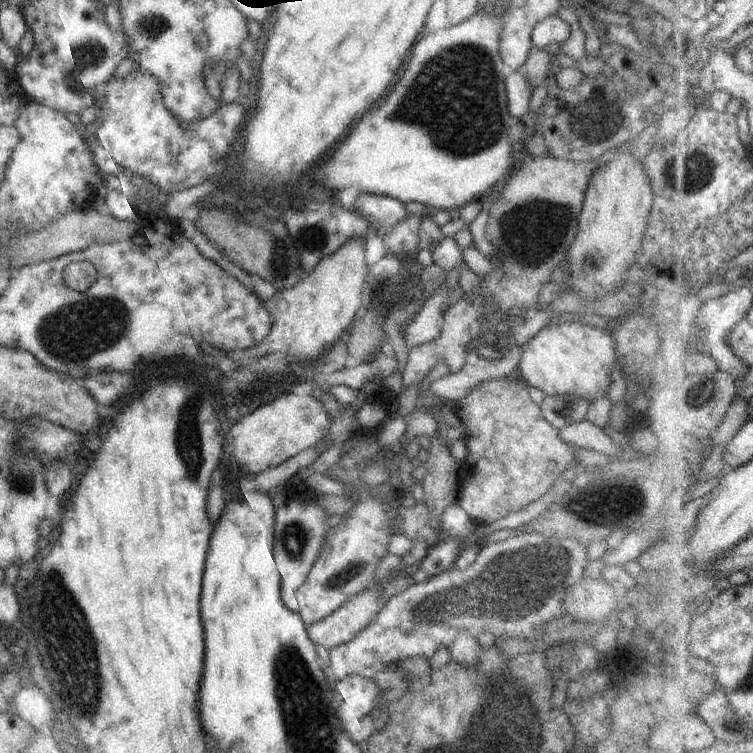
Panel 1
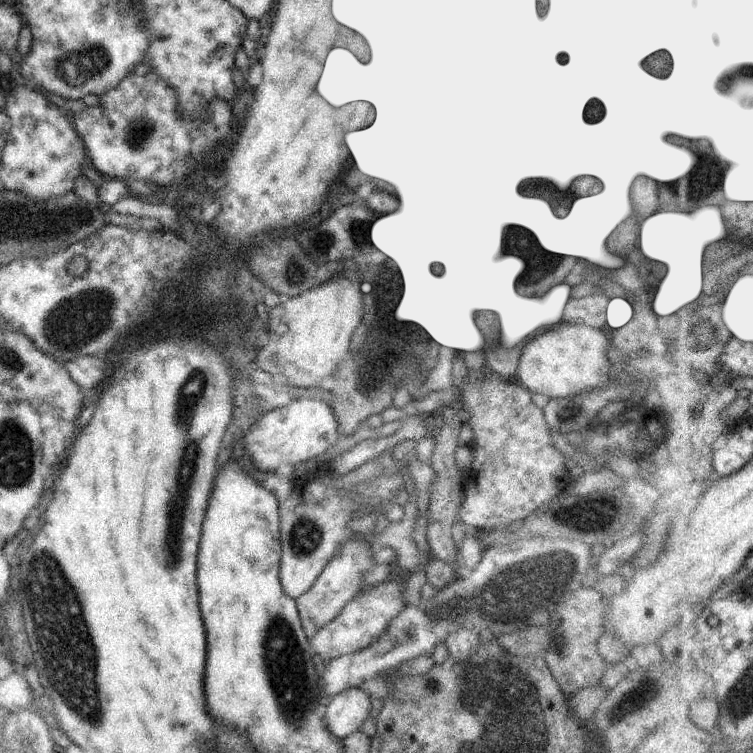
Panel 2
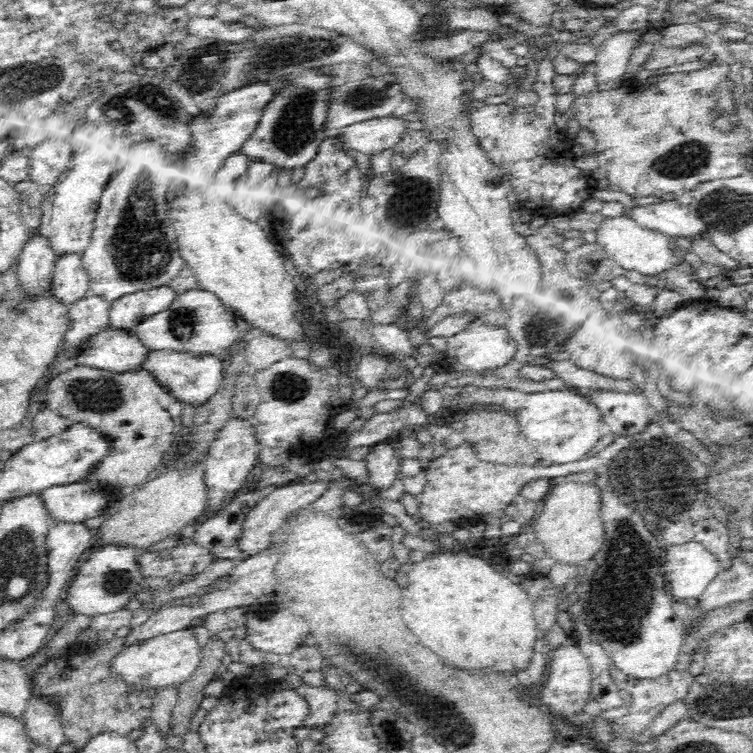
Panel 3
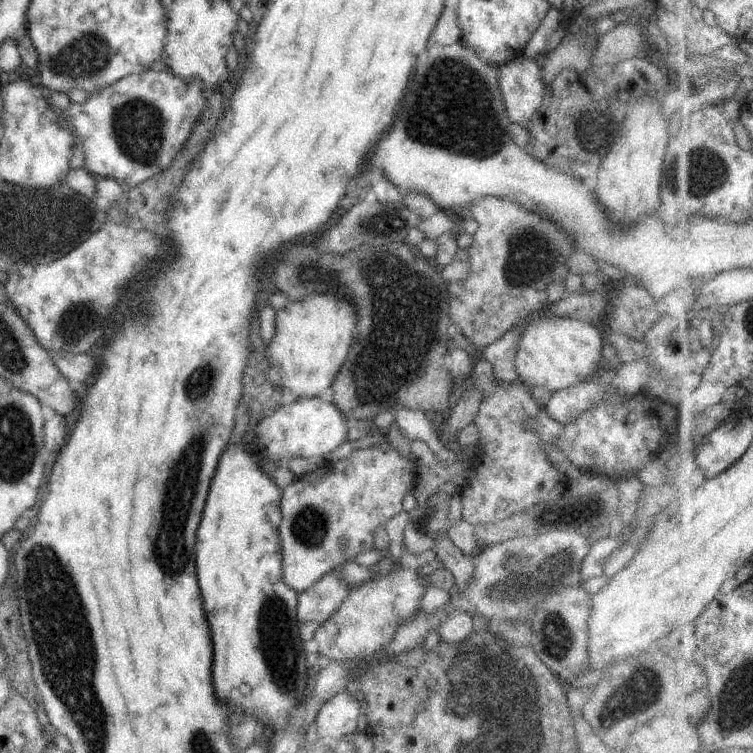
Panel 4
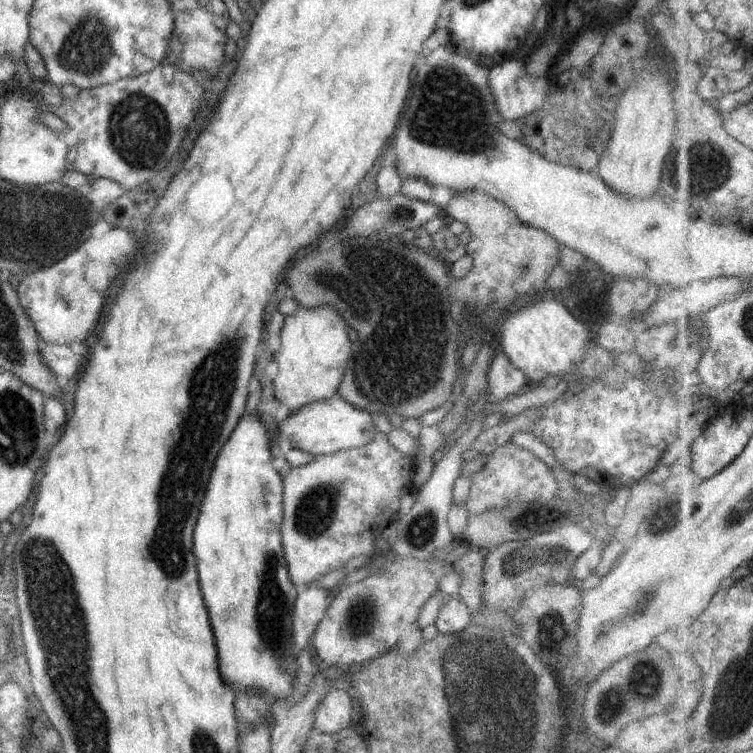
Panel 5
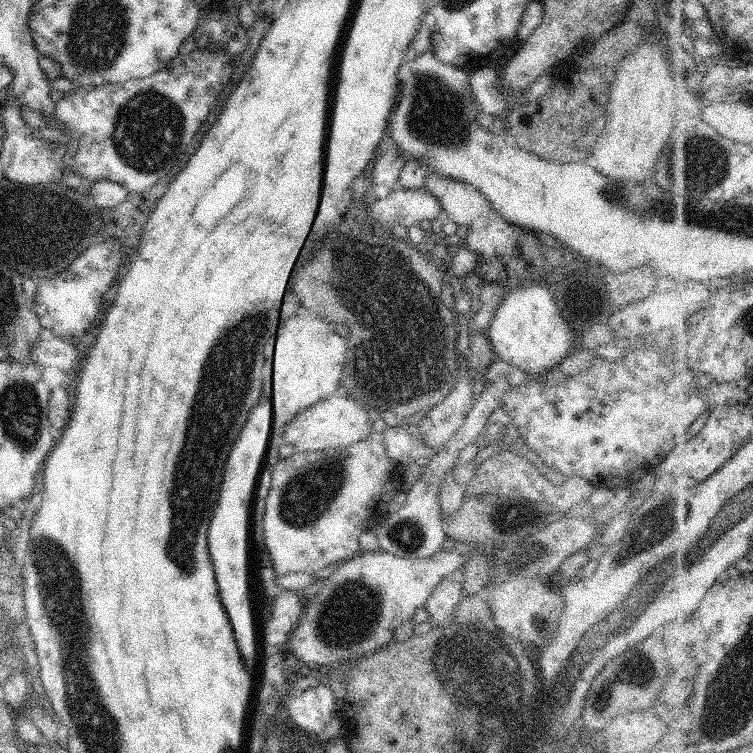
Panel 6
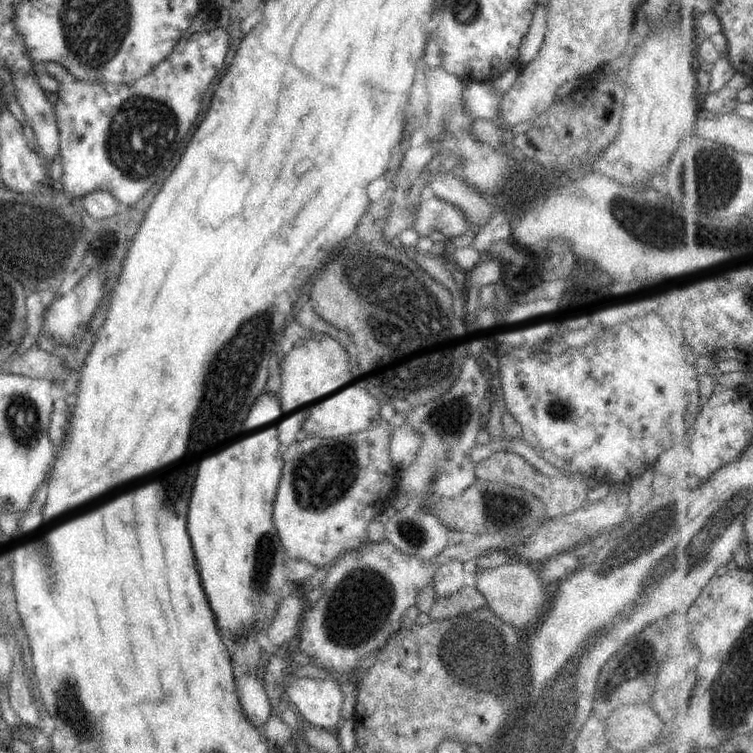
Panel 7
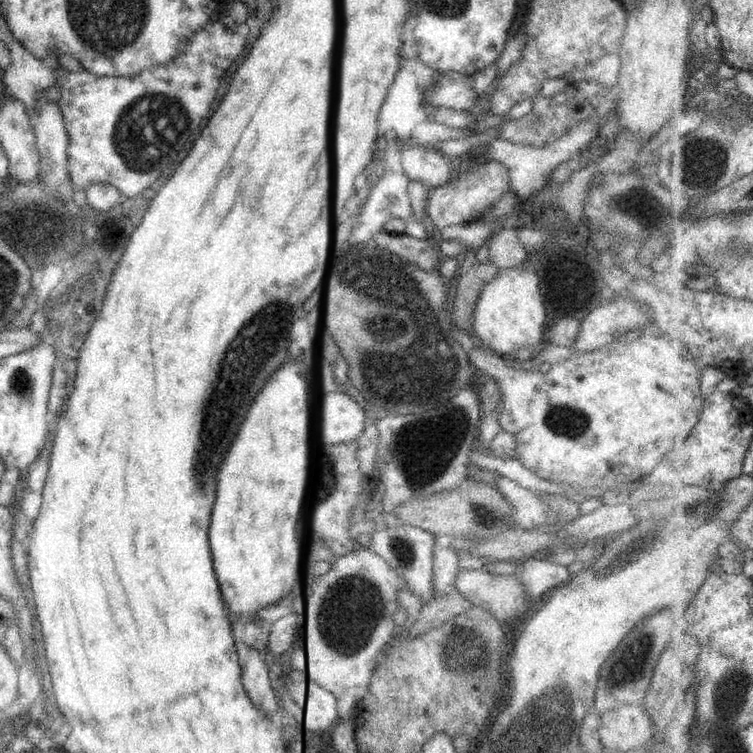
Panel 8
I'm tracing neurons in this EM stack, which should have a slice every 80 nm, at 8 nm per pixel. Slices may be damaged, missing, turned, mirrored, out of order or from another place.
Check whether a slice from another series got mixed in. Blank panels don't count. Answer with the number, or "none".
3

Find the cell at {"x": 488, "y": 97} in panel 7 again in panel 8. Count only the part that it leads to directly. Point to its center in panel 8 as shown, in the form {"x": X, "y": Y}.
{"x": 452, "y": 91}

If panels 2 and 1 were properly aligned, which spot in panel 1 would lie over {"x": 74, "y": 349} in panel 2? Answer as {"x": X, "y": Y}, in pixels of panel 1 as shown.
{"x": 78, "y": 358}

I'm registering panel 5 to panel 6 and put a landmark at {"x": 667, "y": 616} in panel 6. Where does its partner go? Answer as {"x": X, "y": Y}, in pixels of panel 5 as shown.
{"x": 672, "y": 617}

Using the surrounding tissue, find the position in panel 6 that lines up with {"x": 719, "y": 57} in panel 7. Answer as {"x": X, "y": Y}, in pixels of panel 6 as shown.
{"x": 710, "y": 47}

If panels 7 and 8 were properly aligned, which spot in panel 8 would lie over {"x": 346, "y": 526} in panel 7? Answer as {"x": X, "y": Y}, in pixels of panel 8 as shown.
{"x": 329, "y": 534}

